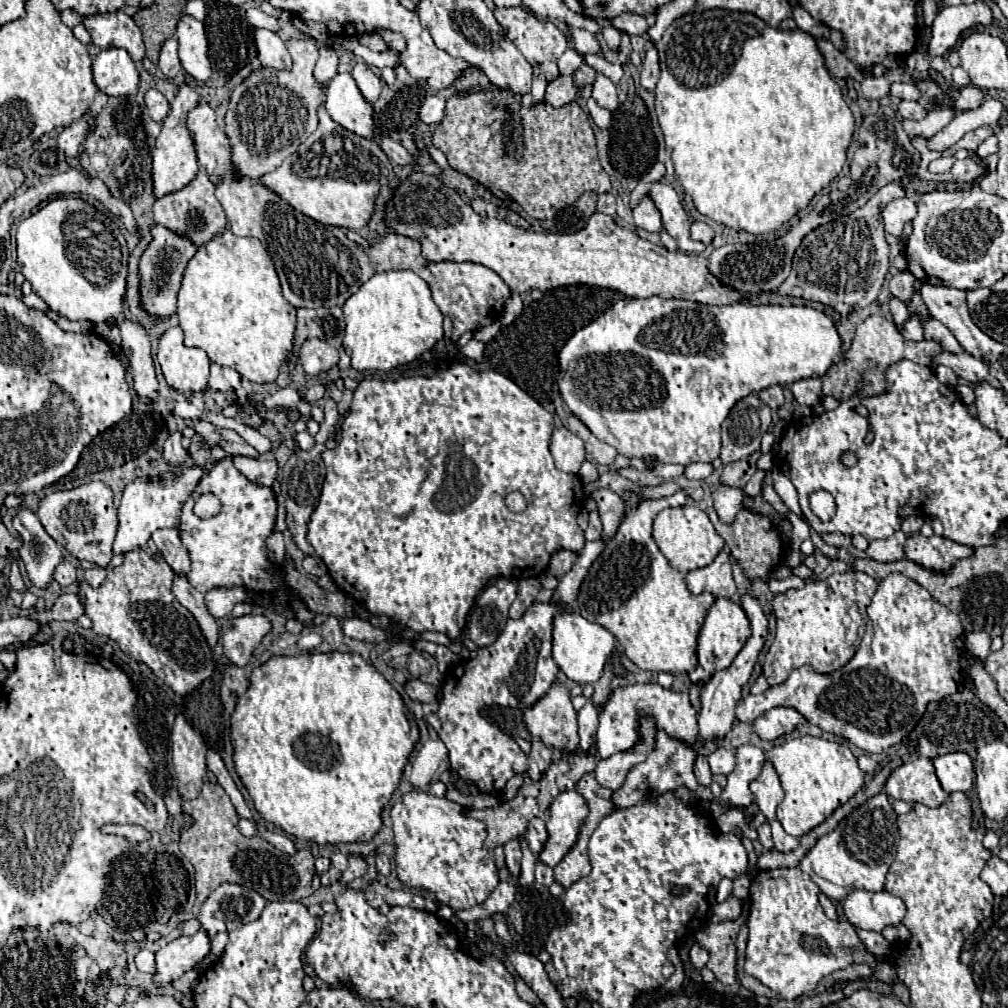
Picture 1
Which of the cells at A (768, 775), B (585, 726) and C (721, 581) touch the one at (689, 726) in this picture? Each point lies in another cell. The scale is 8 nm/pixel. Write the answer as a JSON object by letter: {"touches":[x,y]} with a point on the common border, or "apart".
{"A":"apart","B":{"touches":[597,724]},"C":"apart"}

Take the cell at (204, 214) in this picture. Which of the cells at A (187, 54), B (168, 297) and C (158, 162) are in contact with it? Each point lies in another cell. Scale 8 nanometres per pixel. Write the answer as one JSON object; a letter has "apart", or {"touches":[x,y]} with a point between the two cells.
{"A":"apart","B":{"touches":[176,233]},"C":{"touches":[181,187]}}

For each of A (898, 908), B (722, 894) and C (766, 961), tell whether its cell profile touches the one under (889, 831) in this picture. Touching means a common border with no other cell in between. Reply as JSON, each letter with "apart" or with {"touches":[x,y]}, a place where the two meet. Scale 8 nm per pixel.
{"A":{"touches":[862,889]},"B":"apart","C":{"touches":[810,878]}}

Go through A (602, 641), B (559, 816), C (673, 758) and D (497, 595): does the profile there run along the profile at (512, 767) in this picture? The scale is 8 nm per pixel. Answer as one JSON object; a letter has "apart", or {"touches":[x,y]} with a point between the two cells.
{"A":{"touches":[552,640]},"B":"apart","C":"apart","D":{"touches":[497,636]}}

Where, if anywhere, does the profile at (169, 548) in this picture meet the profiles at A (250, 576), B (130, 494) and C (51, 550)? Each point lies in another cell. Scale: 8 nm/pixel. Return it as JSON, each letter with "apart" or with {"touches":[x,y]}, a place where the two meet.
{"A":{"touches":[185,548]},"B":{"touches":[162,528]},"C":"apart"}

